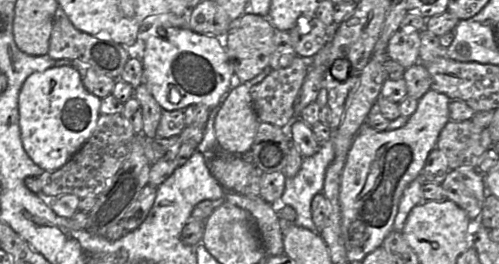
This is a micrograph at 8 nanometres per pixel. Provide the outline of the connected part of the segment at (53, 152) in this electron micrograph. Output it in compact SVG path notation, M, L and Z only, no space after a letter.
M56 66L31 74L18 97L22 146L44 171L61 168L90 138L100 115L101 99L83 85L73 66Z

